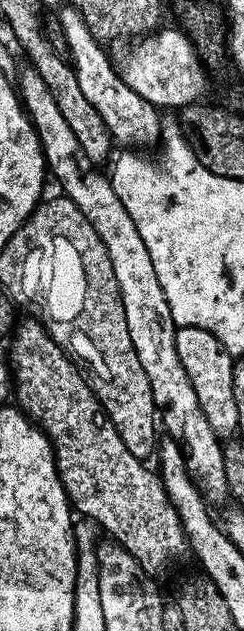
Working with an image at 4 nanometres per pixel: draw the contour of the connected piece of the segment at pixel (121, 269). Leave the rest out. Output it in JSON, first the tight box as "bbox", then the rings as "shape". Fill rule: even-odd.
{"bbox":[16,67,227,498],"shape":[[[19,67],[16,88],[21,104],[38,132],[38,143],[42,145],[42,153],[53,183],[55,180],[66,191],[63,192],[65,199],[73,202],[80,210],[80,214],[88,218],[92,230],[100,234],[100,242],[104,242],[104,250],[108,250],[108,258],[112,262],[112,274],[116,274],[118,293],[124,302],[124,318],[128,318],[128,335],[132,337],[132,346],[136,346],[136,358],[140,358],[140,366],[144,366],[144,374],[148,374],[154,407],[160,413],[161,427],[162,424],[166,427],[165,435],[184,449],[189,475],[196,478],[201,491],[210,498],[212,496],[225,497],[227,486],[224,476],[223,441],[214,433],[212,426],[208,426],[208,418],[204,418],[204,410],[200,410],[200,398],[196,398],[196,390],[192,390],[192,378],[188,378],[188,370],[184,370],[184,362],[180,362],[180,354],[176,354],[178,328],[172,318],[172,310],[168,310],[168,298],[164,298],[160,278],[156,278],[152,258],[148,258],[148,246],[144,246],[144,238],[140,238],[140,230],[136,230],[136,224],[132,222],[132,218],[128,218],[128,212],[124,210],[124,204],[120,202],[120,198],[116,198],[116,190],[112,190],[110,185],[110,176],[106,174],[101,176],[98,170],[83,163],[80,142],[76,140],[76,134],[72,134],[72,126],[68,126],[64,114],[60,114],[60,106],[56,106],[48,86],[44,86],[44,78],[40,78],[40,74],[34,67]]]}

